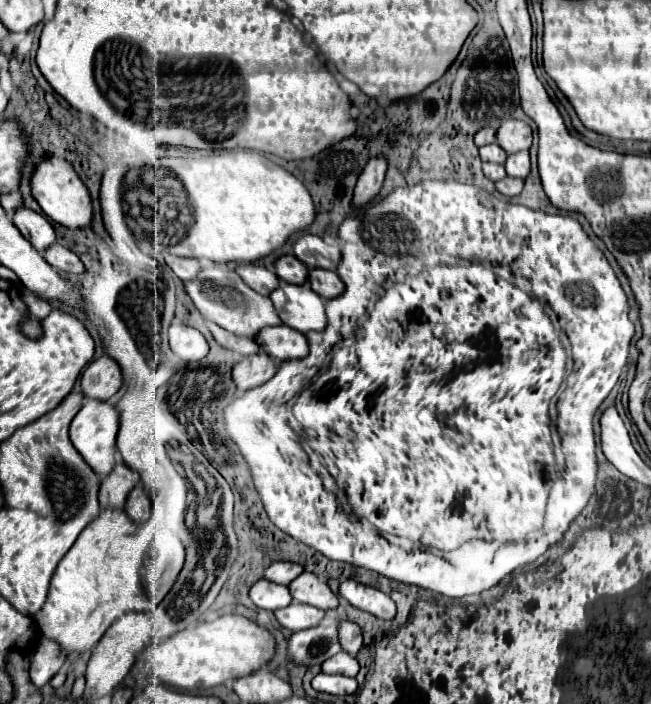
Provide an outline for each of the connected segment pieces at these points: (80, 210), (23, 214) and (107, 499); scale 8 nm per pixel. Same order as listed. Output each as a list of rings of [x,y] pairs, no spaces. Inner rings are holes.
[[[60,158],[44,160],[38,166],[36,174],[32,176],[32,194],[34,194],[36,202],[40,204],[42,212],[56,224],[60,224],[64,228],[88,228],[92,224],[90,192],[68,162],[64,162]]]
[[[18,208],[12,216],[16,228],[20,234],[42,254],[48,246],[56,242],[56,232],[46,216],[30,210],[30,208]]]
[[[118,460],[118,464],[114,466],[114,470],[102,478],[100,482],[100,506],[102,508],[118,508],[122,510],[128,498],[128,492],[140,482],[140,476],[136,474],[136,470],[128,468],[122,460]]]

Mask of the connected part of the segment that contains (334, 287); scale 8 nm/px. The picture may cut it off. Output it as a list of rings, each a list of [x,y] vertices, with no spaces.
[[[320,268],[310,270],[308,282],[310,282],[312,290],[316,294],[320,294],[322,298],[336,298],[336,296],[340,296],[344,292],[344,282],[332,270],[320,270]]]

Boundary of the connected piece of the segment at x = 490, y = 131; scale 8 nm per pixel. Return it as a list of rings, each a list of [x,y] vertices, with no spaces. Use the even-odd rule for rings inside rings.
[[[482,128],[482,130],[478,130],[478,134],[474,138],[478,148],[484,146],[484,144],[492,144],[494,140],[496,140],[496,130],[494,128]]]

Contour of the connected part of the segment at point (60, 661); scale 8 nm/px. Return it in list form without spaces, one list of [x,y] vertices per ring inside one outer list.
[[[42,638],[36,650],[30,656],[30,678],[32,682],[42,688],[68,660],[68,656],[62,654],[62,648],[58,642],[52,642],[48,638]]]

